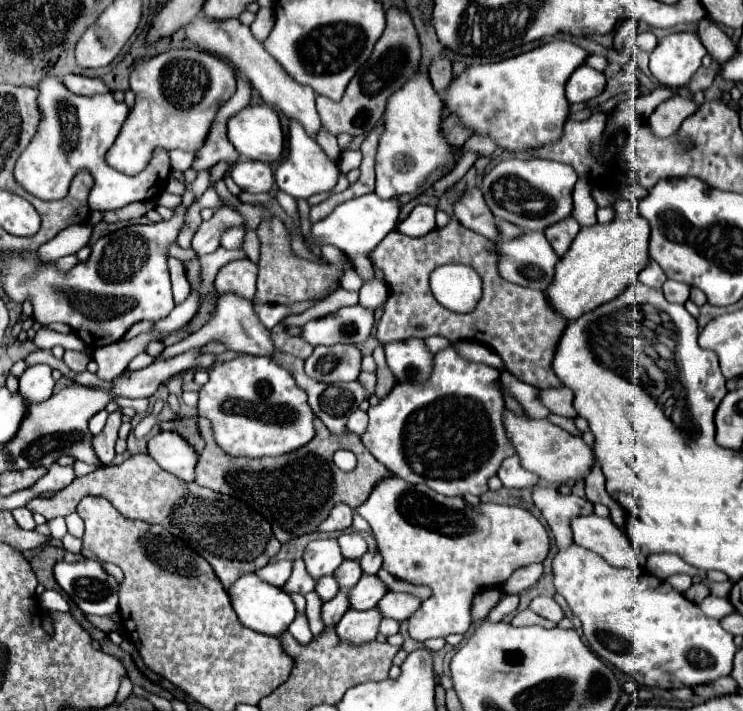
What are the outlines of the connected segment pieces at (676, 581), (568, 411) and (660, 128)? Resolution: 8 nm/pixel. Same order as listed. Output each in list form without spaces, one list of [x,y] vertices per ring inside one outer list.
[[[674,574],[666,580],[672,588],[676,588],[678,592],[686,592],[692,586],[692,578],[688,574]]]
[[[562,386],[562,388],[546,388],[540,390],[538,394],[540,402],[554,414],[558,416],[566,416],[566,418],[576,418],[576,410],[574,410],[574,394],[570,388]]]
[[[678,94],[658,104],[658,108],[650,114],[648,122],[658,138],[668,138],[680,128],[684,118],[692,116],[698,108],[700,106],[694,102],[694,98]]]

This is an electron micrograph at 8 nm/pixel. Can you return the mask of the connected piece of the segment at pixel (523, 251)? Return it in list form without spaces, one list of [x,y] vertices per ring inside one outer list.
[[[526,232],[520,238],[500,242],[498,250],[500,250],[498,270],[500,270],[502,278],[506,278],[508,282],[514,282],[514,284],[520,284],[526,288],[536,288],[536,290],[546,290],[552,284],[554,268],[556,268],[560,256],[556,256],[552,246],[544,238],[544,232]]]

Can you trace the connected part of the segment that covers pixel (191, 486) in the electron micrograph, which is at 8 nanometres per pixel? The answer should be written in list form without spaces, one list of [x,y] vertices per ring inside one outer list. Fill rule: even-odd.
[[[136,454],[120,466],[98,468],[92,474],[76,478],[70,486],[62,488],[52,498],[32,498],[26,508],[30,512],[42,514],[46,520],[52,520],[56,516],[68,516],[76,512],[78,502],[90,494],[104,496],[126,518],[160,524],[174,536],[198,542],[198,554],[212,564],[224,588],[232,586],[232,582],[244,574],[264,568],[268,558],[272,560],[280,550],[280,542],[274,538],[270,524],[258,512],[250,510],[232,496],[216,494],[208,488],[196,486],[194,482],[178,480],[176,476],[164,472],[148,454]]]

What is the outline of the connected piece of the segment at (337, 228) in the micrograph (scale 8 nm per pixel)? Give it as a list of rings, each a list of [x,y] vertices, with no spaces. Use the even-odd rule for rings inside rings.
[[[374,192],[358,196],[358,198],[352,198],[352,200],[344,202],[344,204],[340,204],[340,206],[336,206],[334,212],[328,218],[312,224],[312,238],[308,238],[308,242],[312,246],[332,244],[338,250],[342,250],[350,260],[354,260],[354,268],[362,276],[362,282],[368,284],[368,282],[374,280],[374,268],[368,262],[366,254],[370,250],[374,250],[384,240],[384,236],[396,228],[400,210],[402,210],[402,204],[400,204],[398,198],[382,200]]]

